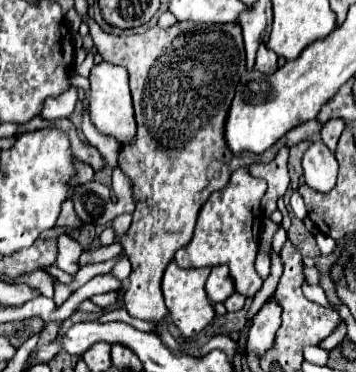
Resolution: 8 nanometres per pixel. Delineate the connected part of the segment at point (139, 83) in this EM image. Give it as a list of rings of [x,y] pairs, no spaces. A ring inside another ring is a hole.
[[[92,19],[88,21],[88,27],[94,39],[94,47],[98,49],[102,59],[114,65],[124,65],[130,73],[130,91],[132,91],[134,117],[136,117],[136,137],[128,145],[122,145],[118,165],[132,179],[134,195],[142,199],[136,203],[130,229],[120,239],[124,255],[132,263],[132,273],[124,289],[124,309],[132,317],[158,323],[162,317],[168,315],[164,307],[162,291],[160,291],[160,279],[164,275],[164,267],[174,259],[174,253],[180,247],[188,245],[194,233],[198,211],[206,203],[206,199],[214,191],[220,191],[226,187],[230,173],[234,169],[250,165],[250,163],[270,163],[282,145],[292,147],[300,141],[314,139],[320,135],[322,125],[316,121],[302,123],[294,127],[292,131],[288,131],[288,135],[280,139],[278,145],[270,147],[262,155],[256,155],[250,151],[234,155],[228,149],[224,141],[224,123],[226,123],[230,103],[234,99],[234,89],[242,73],[246,71],[242,29],[238,21],[224,23],[224,25],[178,21],[168,29],[152,27],[142,35],[108,35]]]

